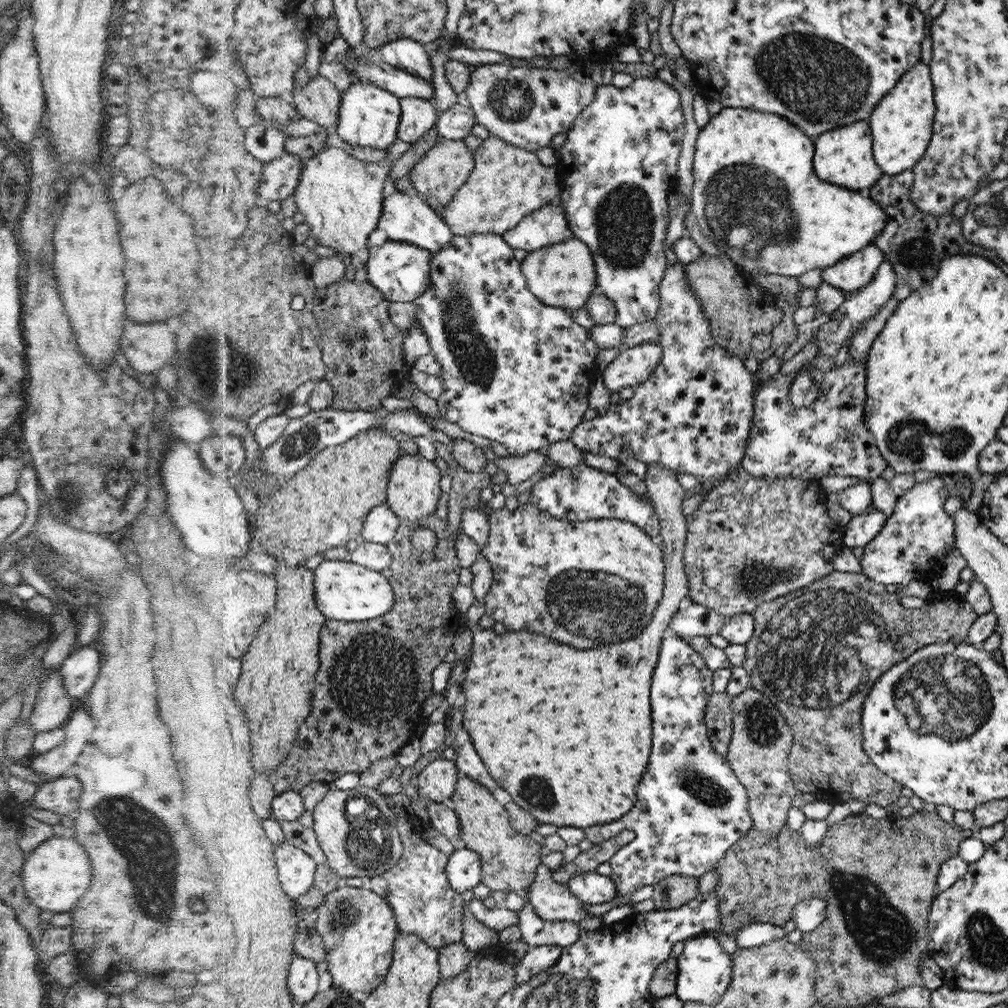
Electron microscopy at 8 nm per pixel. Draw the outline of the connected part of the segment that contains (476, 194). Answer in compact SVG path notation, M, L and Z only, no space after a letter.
M490 136L483 140L473 154L476 162L473 172L453 202L440 212L456 236L501 236L514 229L522 218L542 209L550 200L556 200L556 196L560 196L560 180L556 174L556 165L542 166L538 158L532 158L530 162L530 156L536 156L536 153L526 152L522 147Z

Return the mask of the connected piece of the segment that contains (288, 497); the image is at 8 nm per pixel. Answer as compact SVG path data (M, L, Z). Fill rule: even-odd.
M381 427L323 450L267 505L260 504L251 521L253 536L258 540L254 541L255 548L275 556L276 560L289 562L290 566L298 566L316 554L362 538L369 514L389 502L393 466L403 454L393 432Z

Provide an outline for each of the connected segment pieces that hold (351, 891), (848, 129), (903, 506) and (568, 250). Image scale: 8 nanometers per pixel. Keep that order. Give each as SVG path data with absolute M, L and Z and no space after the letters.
M362 887L337 888L326 896L325 903L319 906L319 917L315 923L318 935L323 938L327 954L327 965L333 976L334 985L343 992L364 997L385 982L394 963L395 946L401 927L393 906L374 890Z
M866 121L822 133L815 141L818 142L818 158L814 158L818 162L818 174L830 184L866 193L884 174L874 157L872 130Z
M943 474L925 482L916 482L906 494L897 498L894 510L886 519L882 530L863 547L862 559L859 560L862 573L883 585L897 584L901 589L906 588L912 580L938 579L946 554L955 546L956 541L956 523L944 510L944 502L951 494L944 482Z
M575 237L560 244L529 252L522 260L521 267L529 289L546 306L556 306L568 312L585 308L586 301L598 290L593 253L589 246Z

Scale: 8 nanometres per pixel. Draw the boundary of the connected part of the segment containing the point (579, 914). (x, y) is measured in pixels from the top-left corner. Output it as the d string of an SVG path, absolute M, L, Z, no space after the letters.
M543 864L537 870L536 880L528 886L526 902L534 907L534 912L547 921L572 921L579 924L586 917L594 917L584 911L580 902L564 883L556 882L551 871Z

